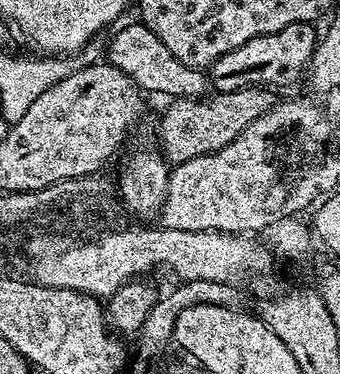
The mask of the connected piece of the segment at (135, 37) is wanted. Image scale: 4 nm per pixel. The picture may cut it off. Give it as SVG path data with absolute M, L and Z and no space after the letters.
M134 21L126 25L122 31L114 30L112 32L113 40L109 43L108 62L113 64L115 69L119 69L123 73L127 73L127 77L131 77L131 81L141 88L142 92L149 93L154 91L157 95L169 95L170 100L174 99L200 99L211 87L211 80L202 68L192 67L191 65L183 65L183 61L179 61L179 57L175 57L171 53L171 49L167 49L167 45L163 45L163 41L159 41L159 37L155 37L155 33L151 33L151 29L140 21Z

